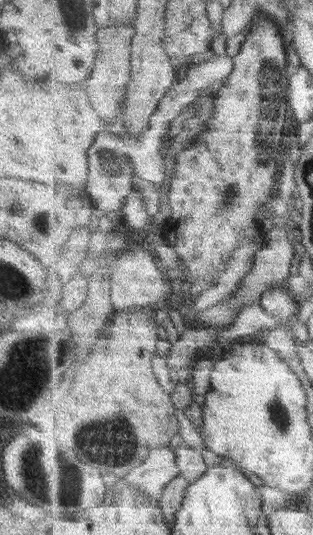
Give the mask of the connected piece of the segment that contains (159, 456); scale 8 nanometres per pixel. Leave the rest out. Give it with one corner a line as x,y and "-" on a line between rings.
169,443
169,445
160,448
151,448
149,454
144,460
138,461
138,466
127,475
127,481
134,487
147,491
147,497
151,499
151,503
159,505
165,487
175,477
180,476
181,471
177,467
176,453
174,452
174,445
177,443

